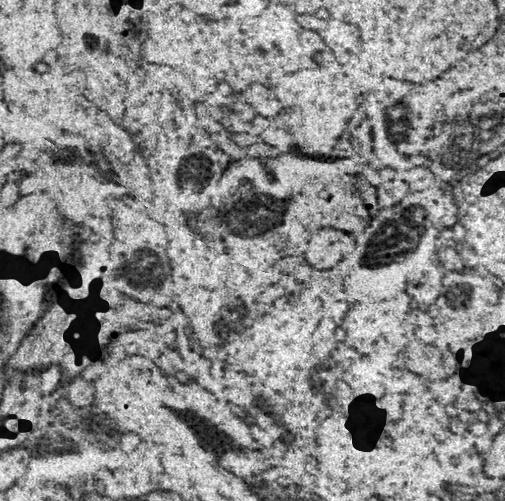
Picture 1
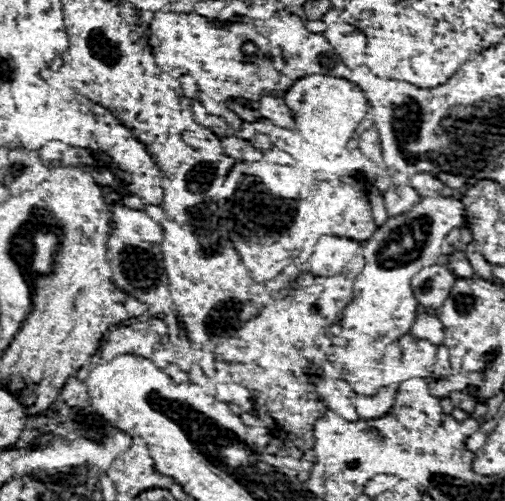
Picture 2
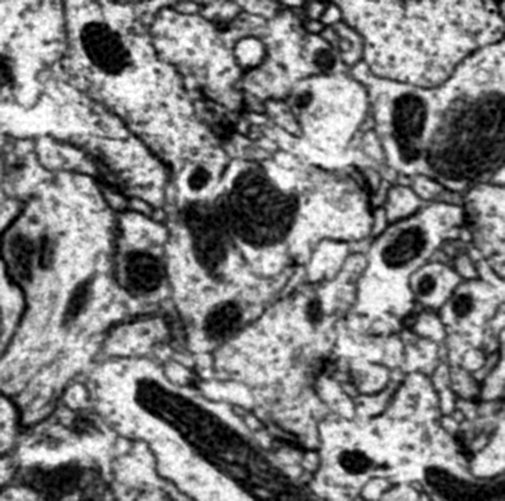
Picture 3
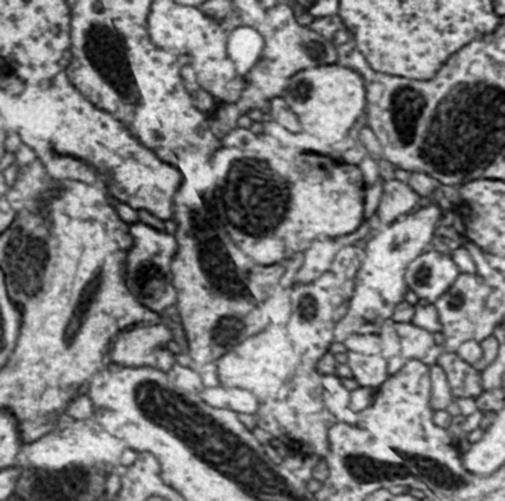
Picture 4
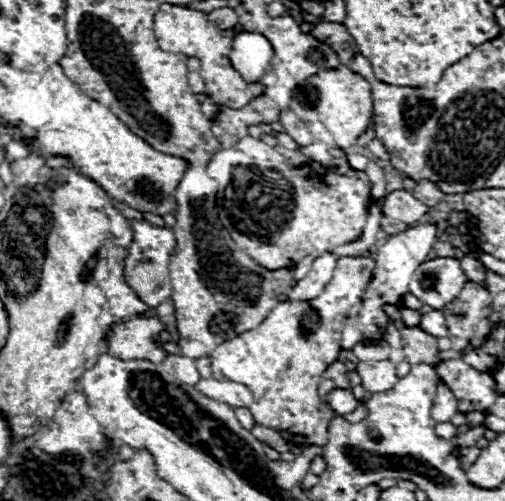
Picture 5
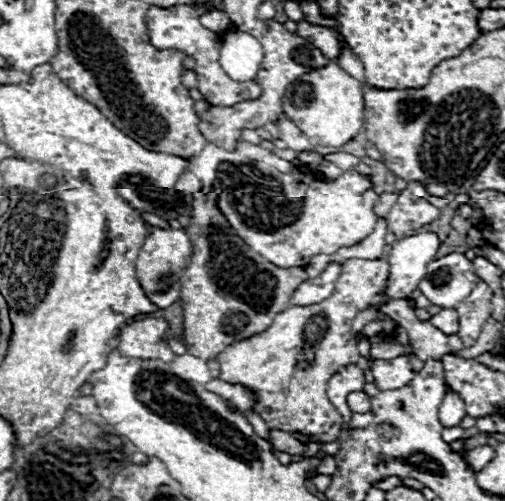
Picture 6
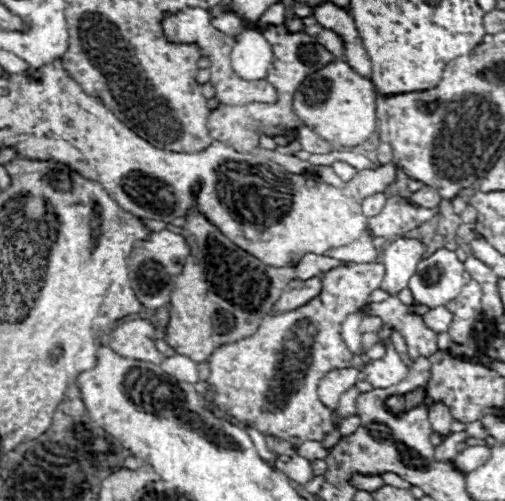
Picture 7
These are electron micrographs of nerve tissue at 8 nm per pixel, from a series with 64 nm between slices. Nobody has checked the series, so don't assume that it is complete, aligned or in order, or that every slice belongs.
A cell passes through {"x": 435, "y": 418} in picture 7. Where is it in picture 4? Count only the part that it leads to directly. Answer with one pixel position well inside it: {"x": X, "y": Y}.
{"x": 441, "y": 397}

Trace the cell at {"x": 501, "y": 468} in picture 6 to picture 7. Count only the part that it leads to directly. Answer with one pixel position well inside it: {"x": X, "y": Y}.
{"x": 492, "y": 485}

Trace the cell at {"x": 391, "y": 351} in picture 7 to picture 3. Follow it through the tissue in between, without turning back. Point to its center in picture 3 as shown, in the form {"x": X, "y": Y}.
{"x": 367, "y": 384}

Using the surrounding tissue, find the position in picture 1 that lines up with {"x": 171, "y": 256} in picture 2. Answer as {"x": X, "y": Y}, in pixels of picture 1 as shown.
{"x": 178, "y": 260}

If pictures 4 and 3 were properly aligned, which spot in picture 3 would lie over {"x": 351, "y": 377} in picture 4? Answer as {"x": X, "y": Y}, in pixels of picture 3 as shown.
{"x": 356, "y": 385}

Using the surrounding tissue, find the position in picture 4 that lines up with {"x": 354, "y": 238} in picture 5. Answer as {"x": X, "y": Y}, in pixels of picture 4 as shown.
{"x": 349, "y": 230}

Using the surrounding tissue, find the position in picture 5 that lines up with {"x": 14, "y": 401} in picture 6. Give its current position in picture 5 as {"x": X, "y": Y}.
{"x": 4, "y": 401}

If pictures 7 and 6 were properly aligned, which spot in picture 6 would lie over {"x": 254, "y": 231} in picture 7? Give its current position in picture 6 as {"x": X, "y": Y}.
{"x": 264, "y": 231}

